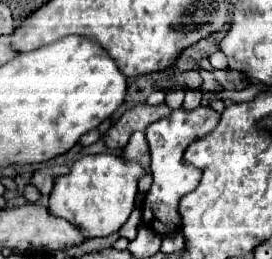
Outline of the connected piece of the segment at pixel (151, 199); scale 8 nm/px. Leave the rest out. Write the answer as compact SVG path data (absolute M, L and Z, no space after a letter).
M183 107L171 111L169 117L163 117L149 125L147 143L151 149L151 175L153 185L143 201L143 223L151 229L155 229L159 235L169 235L181 231L181 215L179 215L179 199L193 191L199 185L201 171L195 165L189 165L183 161L183 153L189 147L189 143L205 137L215 129L219 123L219 113L211 107L197 107L193 111L187 111Z

